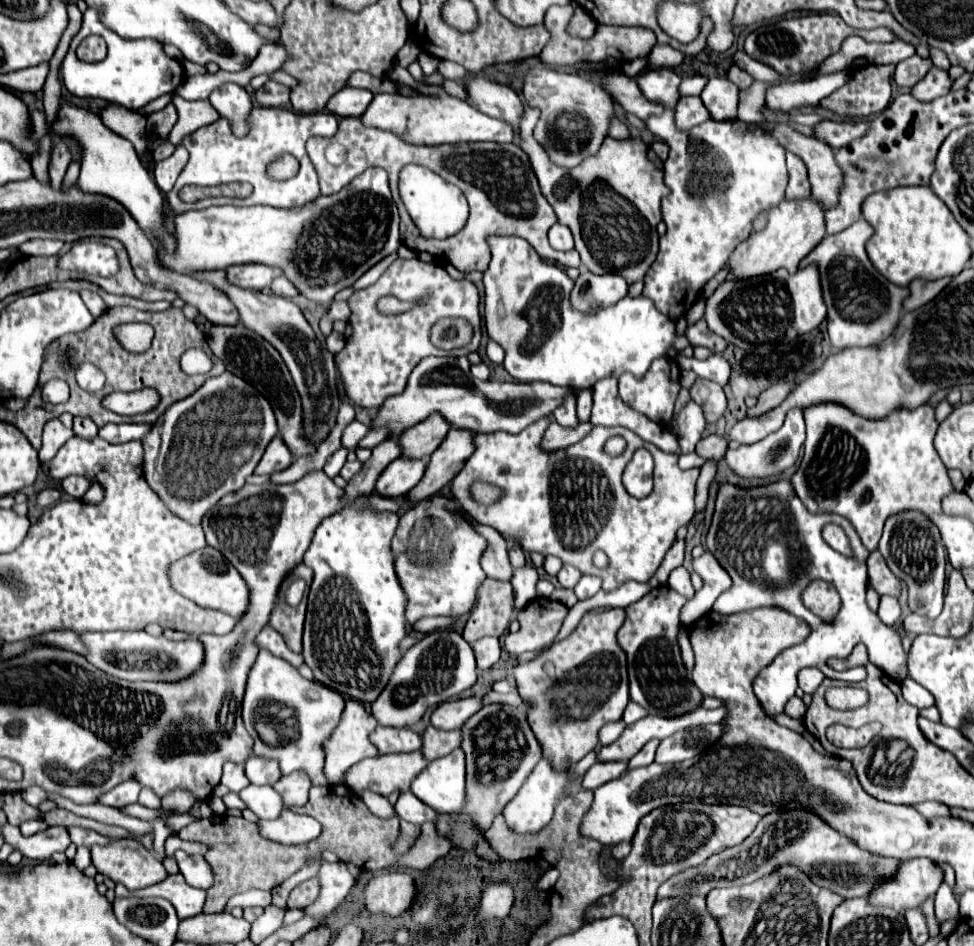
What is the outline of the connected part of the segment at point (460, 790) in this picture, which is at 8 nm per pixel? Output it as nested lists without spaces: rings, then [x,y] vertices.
[[[453,750],[445,758],[437,758],[425,766],[425,772],[419,772],[411,784],[413,794],[431,806],[437,814],[457,814],[465,804],[465,754],[463,750]]]

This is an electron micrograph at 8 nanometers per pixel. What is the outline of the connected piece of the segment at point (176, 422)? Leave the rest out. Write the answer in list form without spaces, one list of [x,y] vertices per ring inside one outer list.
[[[223,372],[217,378],[209,378],[197,392],[179,400],[165,412],[153,430],[143,440],[143,474],[153,492],[161,496],[165,506],[187,520],[189,524],[201,524],[203,514],[225,494],[243,488],[245,478],[253,474],[267,444],[277,436],[277,422],[271,404],[249,382]]]

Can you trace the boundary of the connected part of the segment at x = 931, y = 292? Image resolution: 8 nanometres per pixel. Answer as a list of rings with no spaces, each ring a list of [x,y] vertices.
[[[939,278],[939,280],[913,280],[909,284],[911,296],[905,300],[905,310],[913,310],[919,308],[923,304],[927,304],[929,300],[933,300],[947,284],[951,278]]]

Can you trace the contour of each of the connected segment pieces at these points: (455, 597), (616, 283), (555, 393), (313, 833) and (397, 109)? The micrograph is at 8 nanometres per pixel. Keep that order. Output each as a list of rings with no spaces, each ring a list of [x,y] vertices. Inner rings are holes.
[[[435,494],[403,512],[391,542],[391,552],[397,580],[407,596],[407,622],[413,624],[423,616],[467,614],[473,608],[477,584],[485,580],[485,572],[479,564],[485,548],[485,538],[469,524],[457,500],[449,496]]]
[[[583,272],[575,280],[571,304],[573,310],[579,312],[595,312],[607,308],[609,304],[615,304],[623,296],[627,296],[627,282],[619,274],[599,276],[593,272]]]
[[[443,356],[443,358],[425,358],[421,360],[409,376],[405,392],[389,396],[371,420],[371,428],[387,428],[389,438],[397,438],[407,428],[423,422],[431,414],[441,414],[451,428],[461,428],[469,432],[511,432],[517,434],[529,424],[551,416],[553,408],[561,406],[561,400],[569,394],[577,394],[579,388],[553,386],[549,382],[495,382],[495,380],[477,380],[469,372],[467,356]]]
[[[285,808],[277,820],[259,820],[257,828],[261,836],[281,844],[305,844],[321,834],[321,824],[315,818],[295,814],[289,808]]]
[[[377,94],[361,116],[361,122],[371,128],[393,132],[401,140],[417,146],[437,144],[459,144],[459,142],[513,142],[513,128],[507,122],[495,120],[465,100],[439,94],[439,96],[399,96],[399,94]]]

